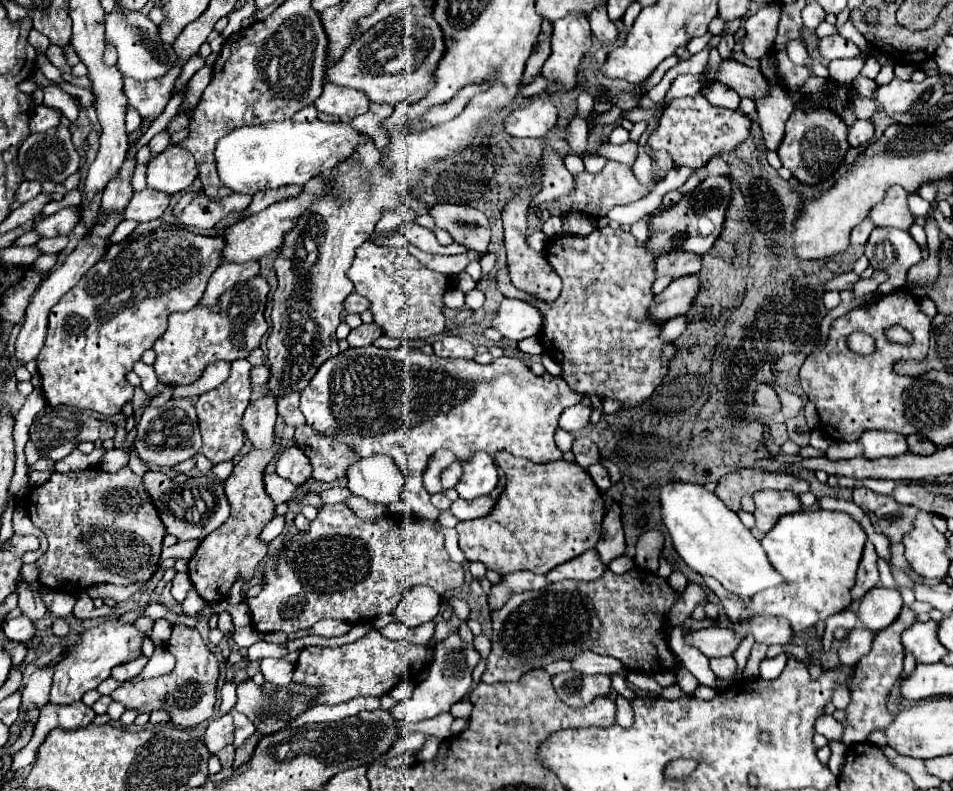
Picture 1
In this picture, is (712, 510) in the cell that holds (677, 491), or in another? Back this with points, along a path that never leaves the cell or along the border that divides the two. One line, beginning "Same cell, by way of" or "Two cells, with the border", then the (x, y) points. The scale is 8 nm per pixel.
Same cell, by way of (694, 498)

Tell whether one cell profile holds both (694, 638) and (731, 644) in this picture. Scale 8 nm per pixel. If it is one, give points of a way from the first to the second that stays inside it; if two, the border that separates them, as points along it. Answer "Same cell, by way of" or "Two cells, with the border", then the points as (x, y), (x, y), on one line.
Same cell, by way of (713, 637)

